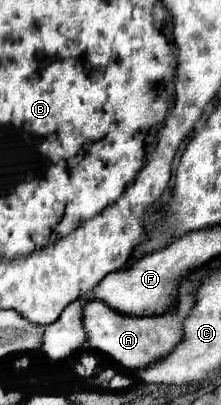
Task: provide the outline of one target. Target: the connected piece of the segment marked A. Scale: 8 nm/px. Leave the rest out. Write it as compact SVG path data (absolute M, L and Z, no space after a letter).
M198 270L192 272L180 290L180 304L176 312L164 314L164 316L154 316L154 318L132 318L132 316L124 316L118 314L114 310L110 310L106 304L102 302L90 302L84 308L84 328L90 336L90 346L108 354L110 358L114 358L116 362L124 364L126 368L146 368L158 360L162 360L164 356L168 356L178 342L182 342L184 338L184 320L186 314L192 312L194 302L196 302L196 288L200 286L202 276L198 276Z

